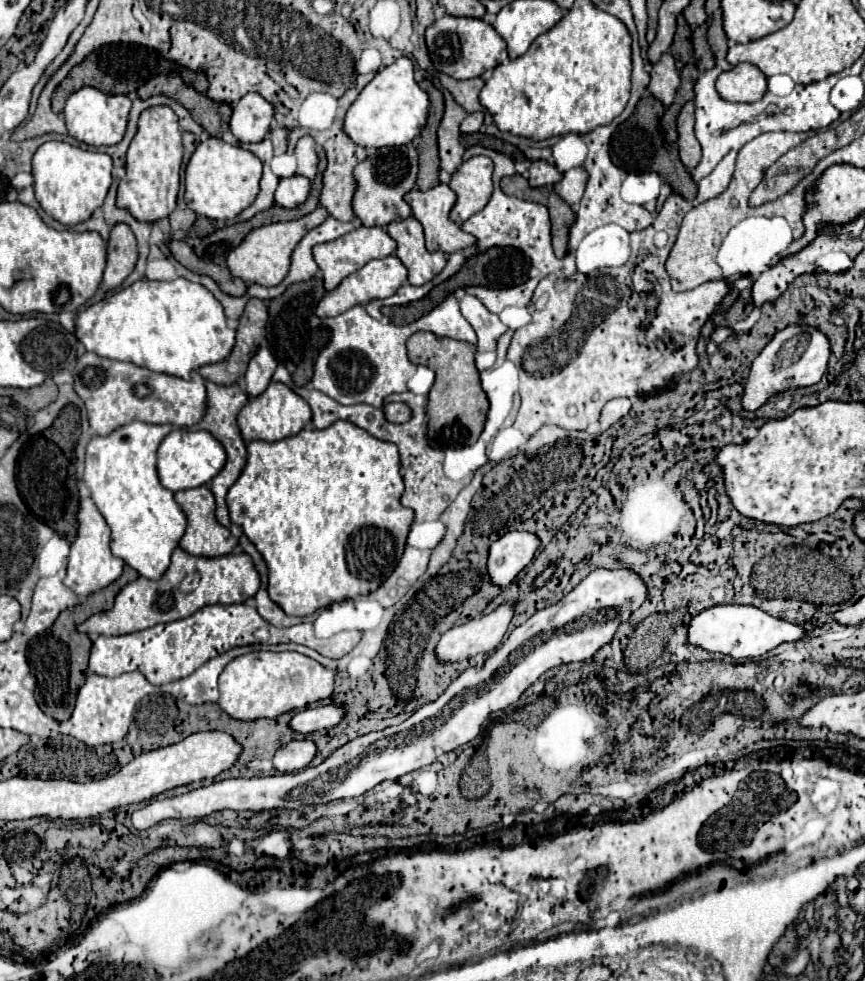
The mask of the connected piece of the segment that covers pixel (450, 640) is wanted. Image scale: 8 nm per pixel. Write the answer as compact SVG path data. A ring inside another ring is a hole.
M503 603L485 617L471 619L469 623L459 627L451 627L447 633L443 633L435 647L437 659L441 663L455 663L483 653L493 653L503 641L511 617L511 603Z

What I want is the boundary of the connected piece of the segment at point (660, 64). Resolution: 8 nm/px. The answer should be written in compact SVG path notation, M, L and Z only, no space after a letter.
M671 53L661 55L661 59L653 65L651 71L651 83L649 83L649 93L657 97L665 107L673 103L675 91L679 87L679 75L675 69L675 59Z

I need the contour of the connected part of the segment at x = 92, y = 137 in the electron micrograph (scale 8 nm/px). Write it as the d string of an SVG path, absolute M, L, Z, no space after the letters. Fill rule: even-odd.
M81 87L75 93L71 93L69 99L65 101L63 115L71 137L87 145L99 147L99 145L115 145L123 139L129 109L131 109L131 99L123 93L103 93L95 87Z

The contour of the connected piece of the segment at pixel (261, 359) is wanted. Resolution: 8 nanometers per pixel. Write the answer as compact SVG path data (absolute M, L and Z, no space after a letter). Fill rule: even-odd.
M259 347L259 351L249 361L249 367L245 373L245 391L251 397L261 395L267 389L275 367L277 367L277 361L273 359L269 347Z

